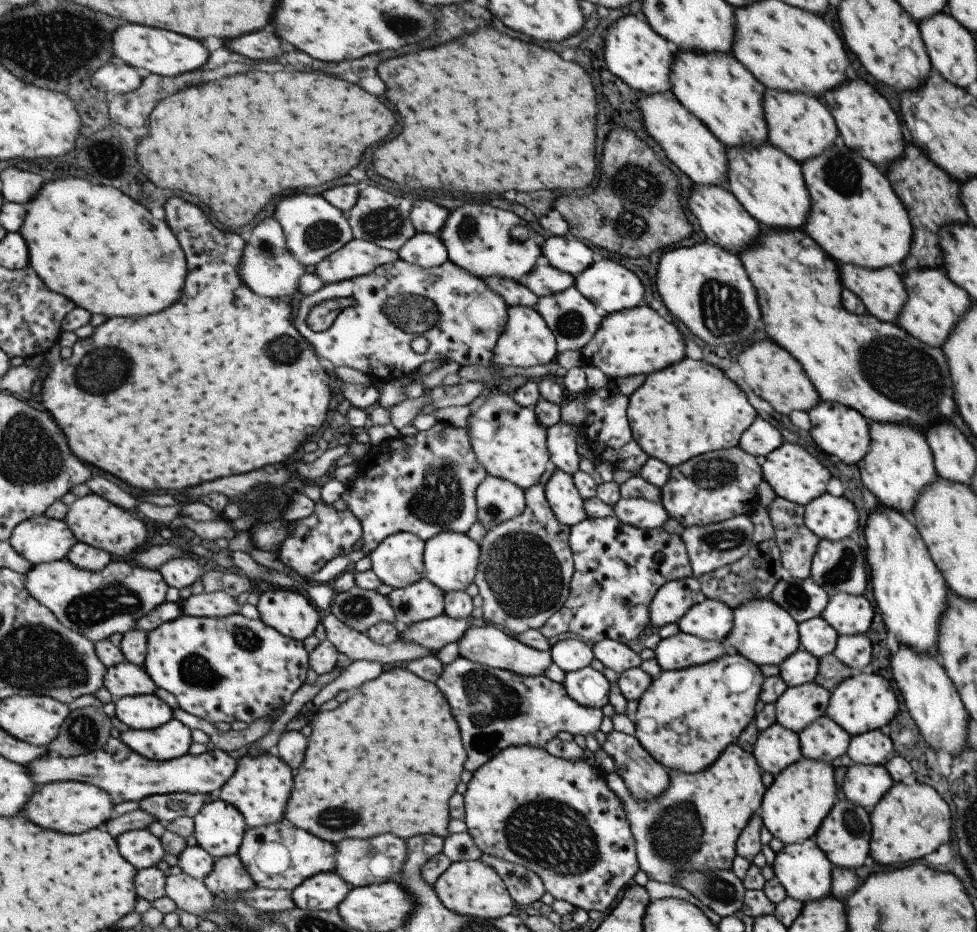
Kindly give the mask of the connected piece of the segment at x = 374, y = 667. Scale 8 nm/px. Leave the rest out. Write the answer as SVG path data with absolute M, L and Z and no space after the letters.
M357 659L343 669L343 672L337 676L332 682L324 685L311 700L315 709L333 698L339 690L351 690L355 686L361 686L364 682L369 682L377 678L383 671L381 663L368 661L365 659Z

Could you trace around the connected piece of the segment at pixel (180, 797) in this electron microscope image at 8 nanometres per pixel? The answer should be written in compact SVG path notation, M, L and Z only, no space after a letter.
M199 793L155 795L139 802L139 809L166 825L181 817L194 817L211 797Z

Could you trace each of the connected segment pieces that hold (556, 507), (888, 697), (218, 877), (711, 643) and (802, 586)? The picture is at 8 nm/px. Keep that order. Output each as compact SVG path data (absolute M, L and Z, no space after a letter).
M555 468L545 482L543 492L551 512L561 524L571 527L587 517L572 475Z
M873 673L851 675L830 691L825 715L835 721L850 737L881 728L895 716L897 699L889 682Z
M238 854L216 859L213 872L203 881L213 894L243 893L257 886Z
M679 631L666 639L659 639L654 657L663 671L686 669L708 663L725 655L720 640L703 640Z
M788 575L773 585L769 598L783 608L796 623L819 617L828 601L825 591L810 577L796 579Z

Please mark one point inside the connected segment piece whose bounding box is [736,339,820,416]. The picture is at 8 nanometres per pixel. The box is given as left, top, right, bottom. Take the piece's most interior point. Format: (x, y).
(772, 374)

